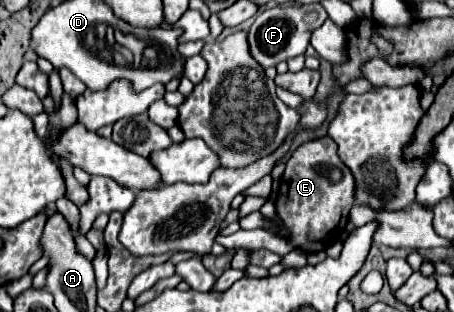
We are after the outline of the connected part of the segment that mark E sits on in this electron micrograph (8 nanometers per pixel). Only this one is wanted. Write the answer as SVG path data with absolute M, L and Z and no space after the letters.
M325 136L299 146L287 160L277 194L277 212L289 230L289 242L305 252L319 252L331 246L345 230L349 208L353 208L355 180L337 156L337 144Z

